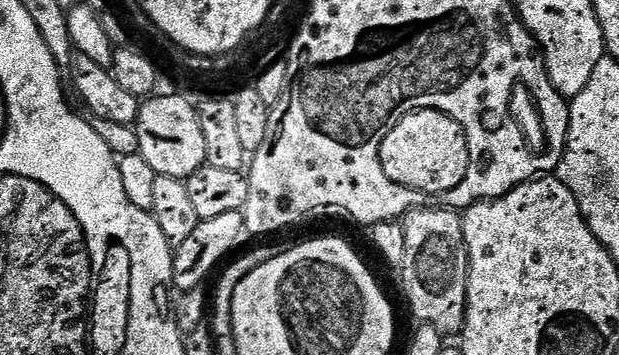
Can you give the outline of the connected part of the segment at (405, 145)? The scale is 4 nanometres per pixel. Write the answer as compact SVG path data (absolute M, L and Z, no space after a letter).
M414 112L388 136L382 158L392 178L420 190L444 190L454 186L464 175L464 170L472 166L470 134L464 130L464 122L454 122L440 112Z

